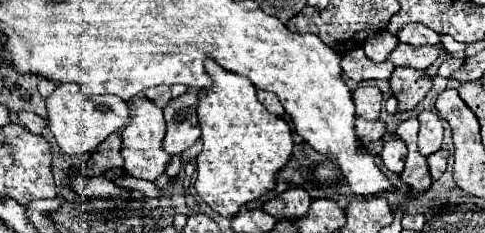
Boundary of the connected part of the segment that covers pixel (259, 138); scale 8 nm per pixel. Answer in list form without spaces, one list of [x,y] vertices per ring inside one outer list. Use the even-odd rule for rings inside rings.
[[[207,59],[205,63],[207,73],[213,79],[213,87],[205,89],[205,95],[199,99],[197,115],[199,115],[199,125],[201,125],[201,139],[203,139],[203,151],[197,155],[197,181],[195,189],[199,197],[219,215],[223,217],[235,217],[243,205],[249,201],[255,201],[269,191],[275,189],[277,183],[277,173],[285,169],[285,165],[291,159],[293,153],[293,137],[291,137],[291,127],[277,115],[269,113],[259,101],[257,101],[257,89],[247,77],[239,77],[231,71],[225,71],[219,67],[213,59]]]

